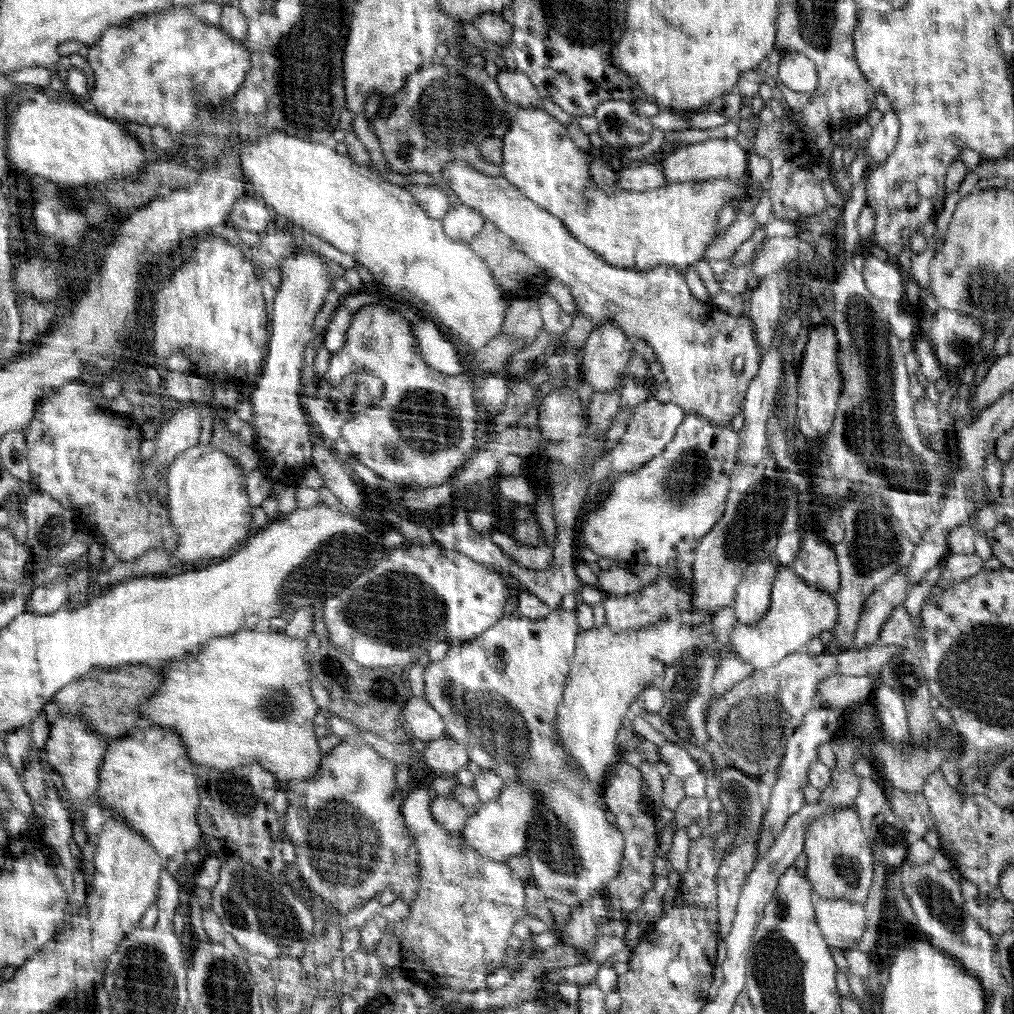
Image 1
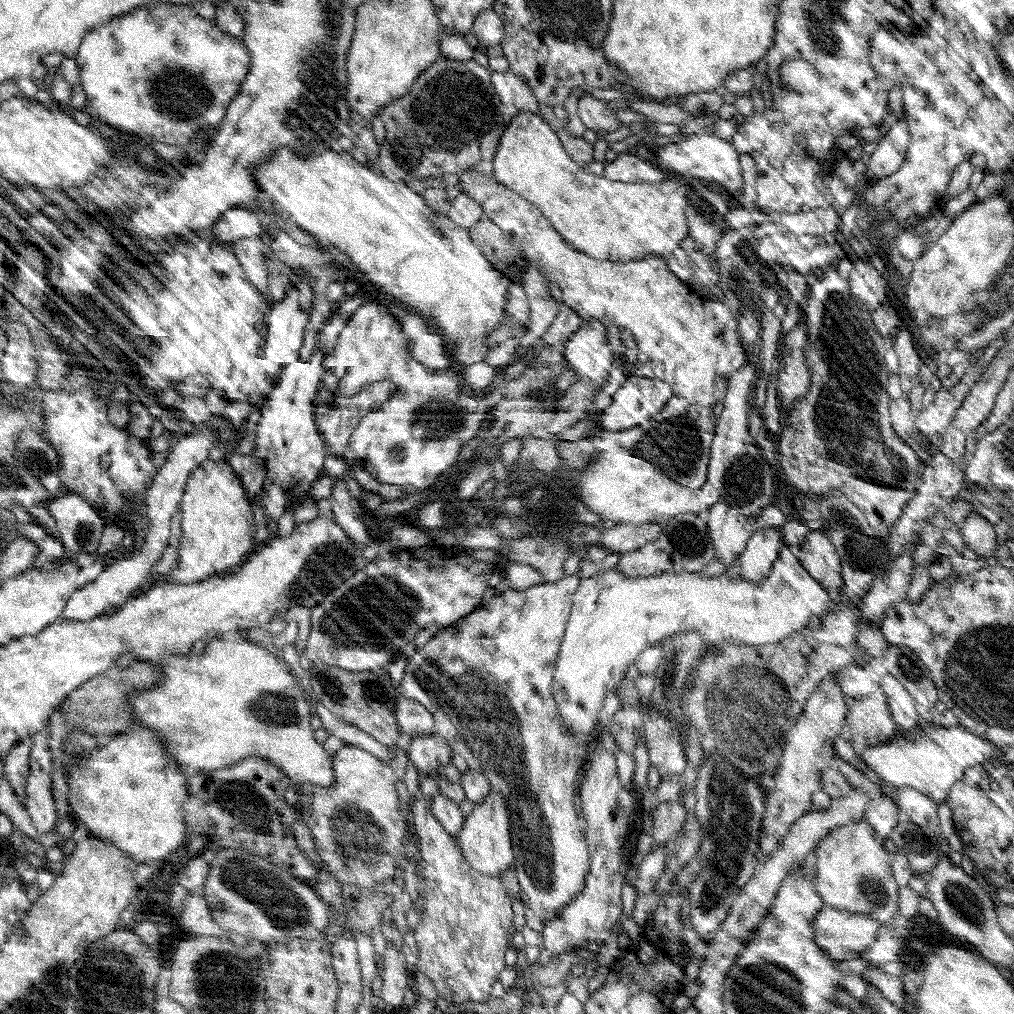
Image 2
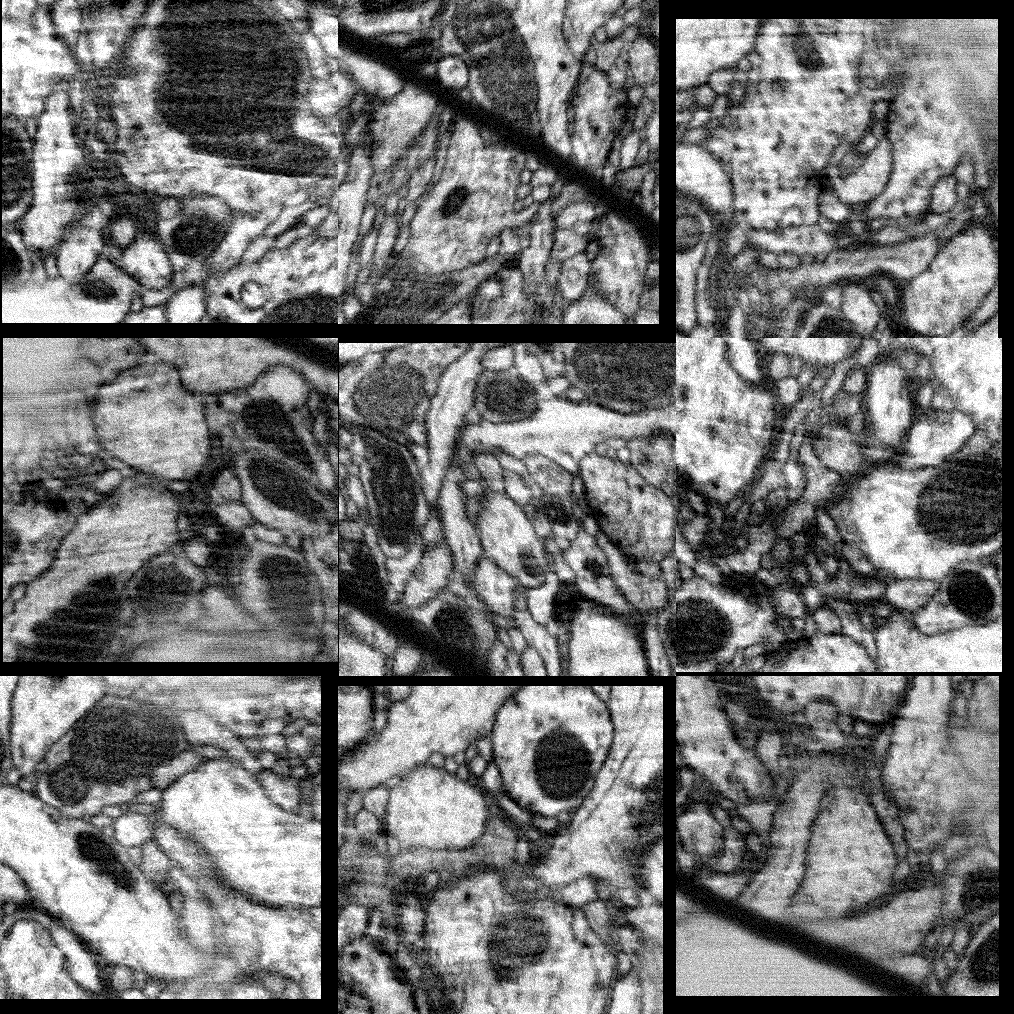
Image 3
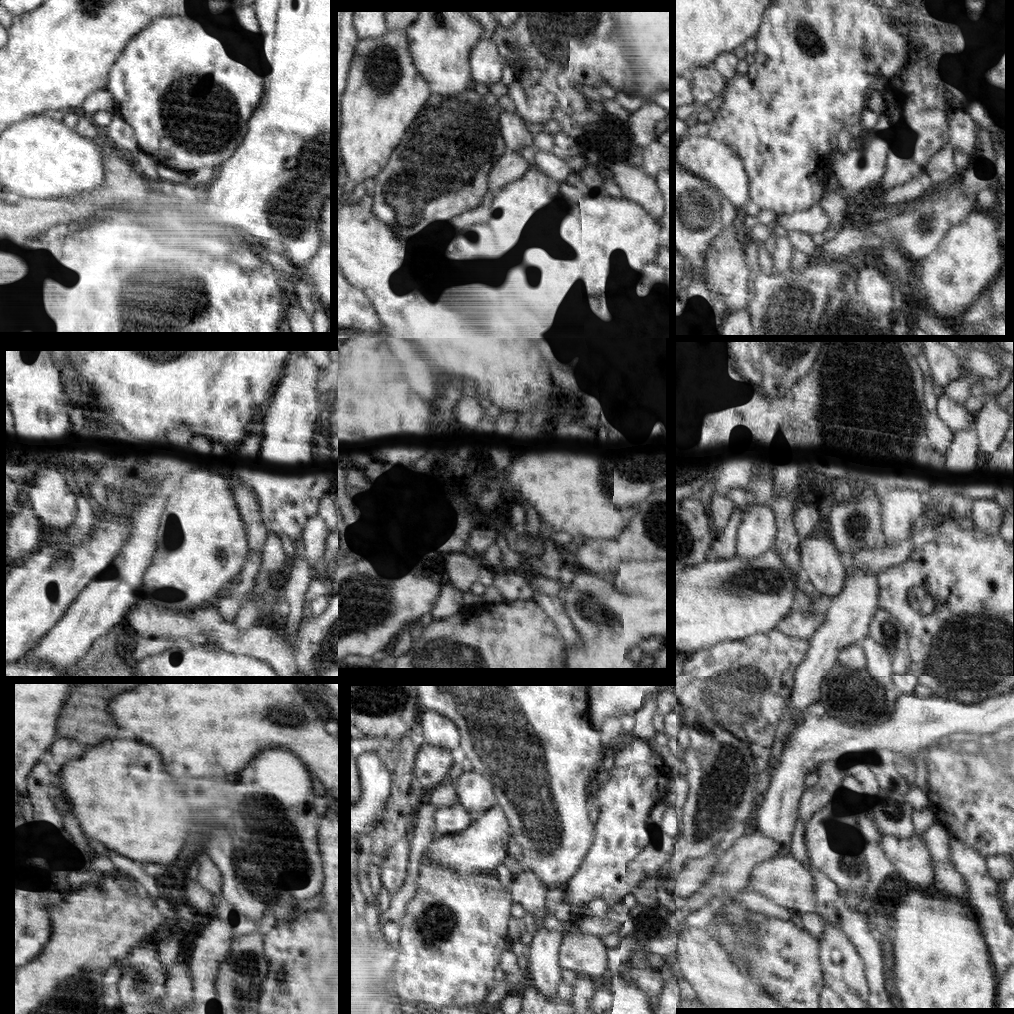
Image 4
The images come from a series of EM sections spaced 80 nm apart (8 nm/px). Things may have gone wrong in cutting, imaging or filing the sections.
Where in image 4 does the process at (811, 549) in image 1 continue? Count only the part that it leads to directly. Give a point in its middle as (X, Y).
(820, 559)

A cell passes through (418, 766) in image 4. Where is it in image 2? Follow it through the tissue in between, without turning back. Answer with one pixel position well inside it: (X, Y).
(426, 755)

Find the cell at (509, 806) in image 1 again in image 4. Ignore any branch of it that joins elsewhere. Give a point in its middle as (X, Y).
(485, 844)

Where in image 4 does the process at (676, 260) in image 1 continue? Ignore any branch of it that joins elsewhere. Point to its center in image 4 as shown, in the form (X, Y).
(551, 268)

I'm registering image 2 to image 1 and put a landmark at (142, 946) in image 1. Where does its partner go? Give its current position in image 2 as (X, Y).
(107, 947)

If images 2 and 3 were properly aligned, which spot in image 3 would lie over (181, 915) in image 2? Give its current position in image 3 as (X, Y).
(228, 524)

